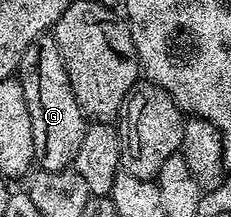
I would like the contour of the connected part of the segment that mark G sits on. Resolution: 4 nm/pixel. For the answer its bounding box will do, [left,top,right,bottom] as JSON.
[19,34,87,170]

